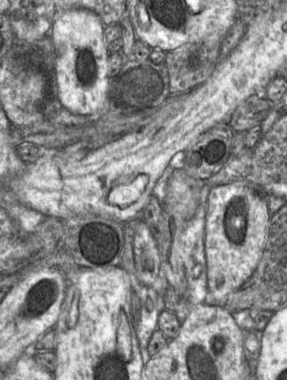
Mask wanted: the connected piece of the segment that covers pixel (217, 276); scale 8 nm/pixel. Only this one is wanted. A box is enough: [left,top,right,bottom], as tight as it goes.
[205,182,271,307]

